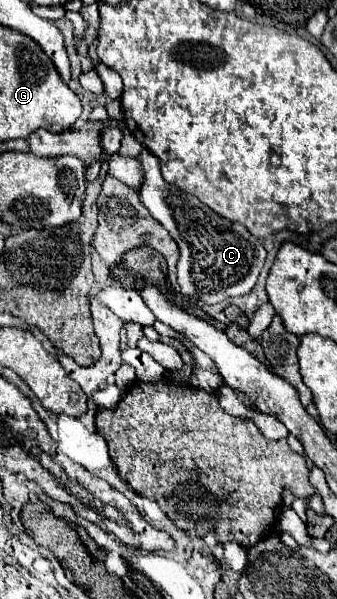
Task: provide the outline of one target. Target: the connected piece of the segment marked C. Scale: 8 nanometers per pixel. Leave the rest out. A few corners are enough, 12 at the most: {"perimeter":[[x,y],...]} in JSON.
{"perimeter":[[146,148],[140,200],[178,244],[180,292],[248,294],[266,260],[242,224],[166,184]]}

